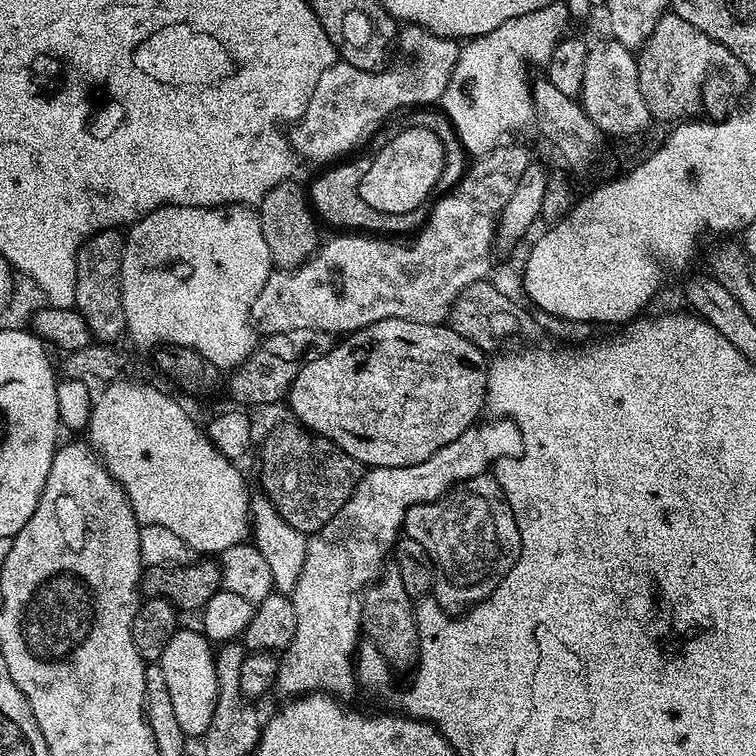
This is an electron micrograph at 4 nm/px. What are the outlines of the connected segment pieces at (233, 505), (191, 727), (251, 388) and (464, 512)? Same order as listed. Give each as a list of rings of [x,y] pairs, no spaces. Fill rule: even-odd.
[[[121,378],[115,382],[109,383],[108,388],[101,396],[95,397],[91,407],[90,431],[92,430],[91,443],[97,452],[100,453],[104,464],[108,468],[108,473],[113,476],[121,486],[124,487],[124,493],[130,498],[132,509],[137,520],[144,526],[166,526],[166,530],[171,530],[186,542],[186,546],[192,548],[196,554],[219,554],[225,552],[230,546],[243,544],[250,536],[250,515],[249,515],[249,497],[250,488],[244,485],[244,476],[239,472],[237,465],[228,460],[215,448],[208,440],[207,431],[200,428],[194,421],[188,417],[188,412],[172,396],[167,396],[160,388],[155,388],[152,384],[135,384],[132,378]]]
[[[181,627],[170,638],[170,642],[166,642],[166,650],[162,650],[158,663],[162,670],[162,678],[166,678],[166,690],[170,690],[170,703],[174,706],[174,715],[178,718],[185,737],[203,737],[216,701],[216,661],[213,645],[203,631],[191,632],[190,629]]]
[[[290,330],[289,332],[273,332],[265,335],[257,343],[256,349],[241,364],[235,365],[231,369],[232,377],[228,380],[228,392],[237,400],[233,401],[240,406],[248,406],[244,404],[276,404],[279,400],[281,403],[287,397],[288,391],[292,389],[294,378],[298,378],[302,366],[306,366],[306,362],[314,362],[314,358],[322,358],[322,354],[331,350],[333,343],[333,333],[319,332],[318,330]]]
[[[485,474],[483,476],[475,476],[469,480],[462,481],[461,484],[456,485],[455,488],[449,491],[447,496],[440,497],[439,500],[434,500],[430,504],[415,504],[410,506],[410,510],[404,519],[404,526],[402,529],[403,535],[409,540],[418,542],[418,546],[422,546],[422,550],[426,550],[426,554],[430,554],[432,559],[432,567],[436,570],[436,578],[434,581],[434,599],[445,612],[449,614],[459,614],[472,605],[478,603],[480,600],[485,600],[493,590],[496,589],[506,578],[506,574],[510,574],[510,570],[515,566],[516,560],[520,556],[520,531],[516,525],[514,514],[510,510],[510,506],[504,497],[504,491],[498,486],[495,475]]]

